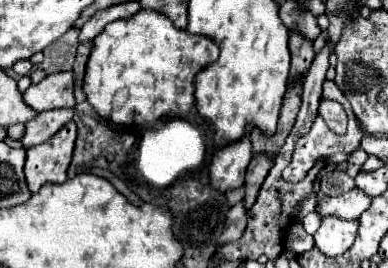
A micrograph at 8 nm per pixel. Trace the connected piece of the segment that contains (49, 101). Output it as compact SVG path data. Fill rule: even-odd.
M58 72L48 74L42 82L32 84L24 92L26 104L36 112L52 110L52 108L74 108L74 74Z

